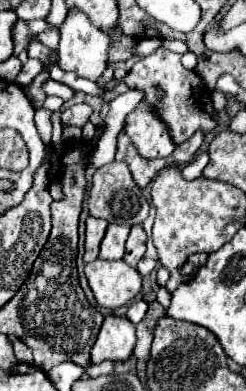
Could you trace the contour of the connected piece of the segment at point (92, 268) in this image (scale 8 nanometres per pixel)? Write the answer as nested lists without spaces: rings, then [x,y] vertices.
[[[96,259],[86,265],[86,277],[98,305],[118,309],[134,299],[142,289],[142,277],[124,261]]]

